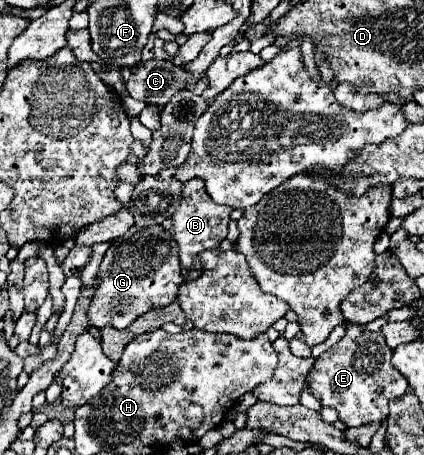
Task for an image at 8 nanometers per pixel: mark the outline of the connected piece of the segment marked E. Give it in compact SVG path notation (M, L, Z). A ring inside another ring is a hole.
M344 323L344 337L324 351L308 373L310 393L322 403L338 411L338 419L346 427L360 427L388 417L388 401L408 391L408 381L392 365L392 349L386 345L380 331L366 331L364 325Z

